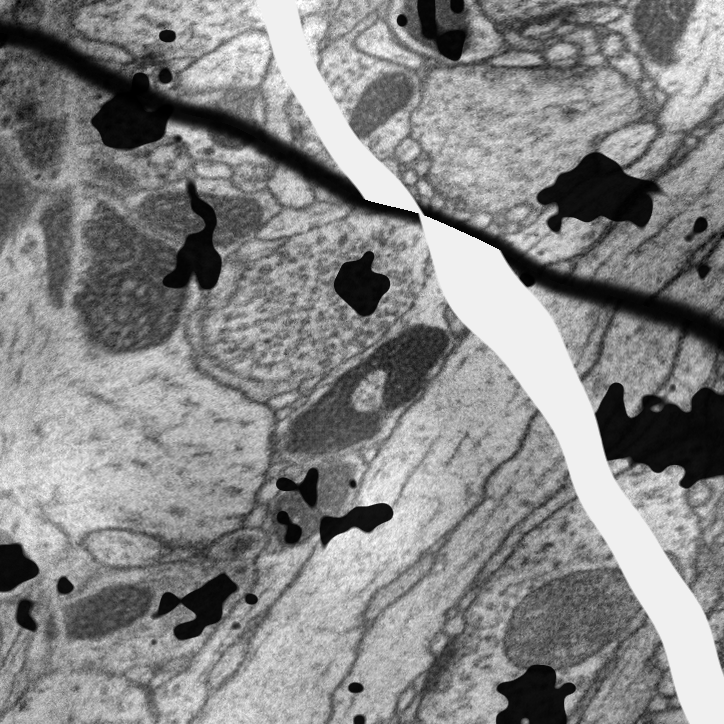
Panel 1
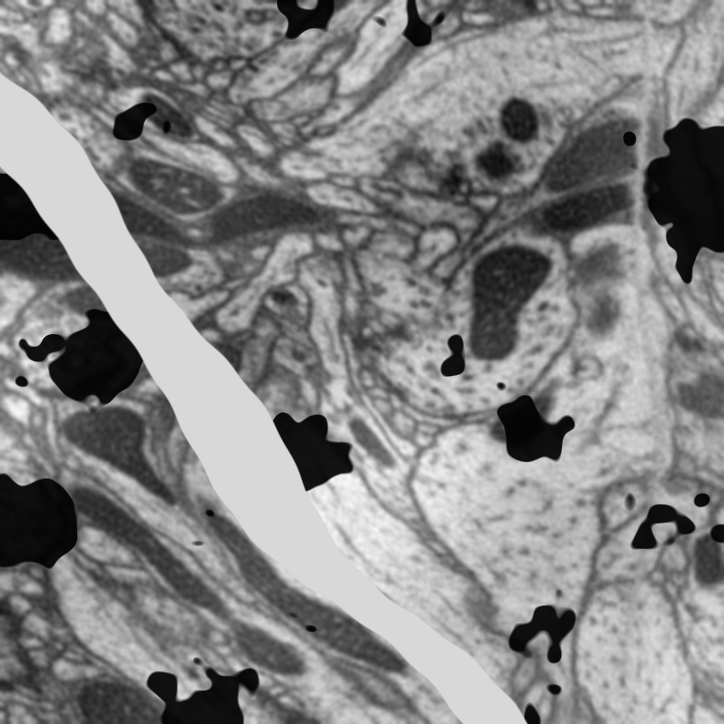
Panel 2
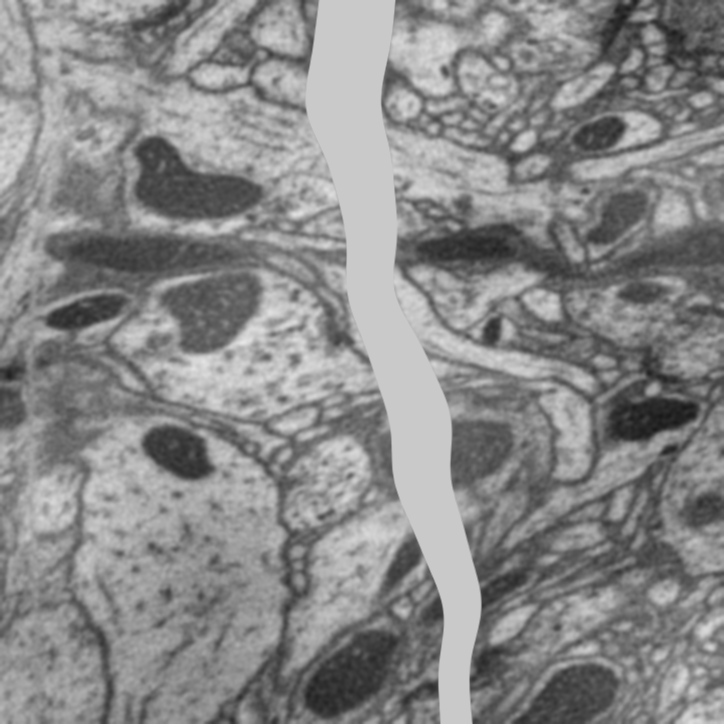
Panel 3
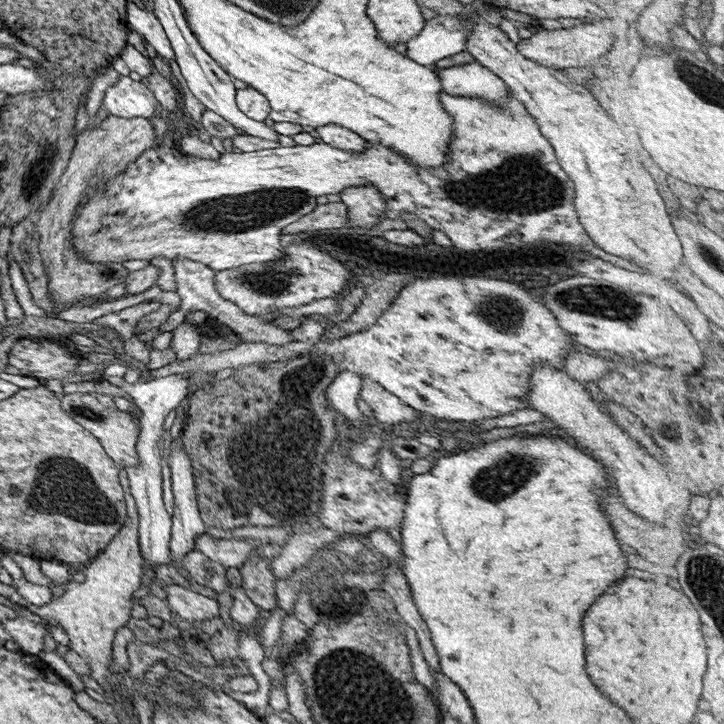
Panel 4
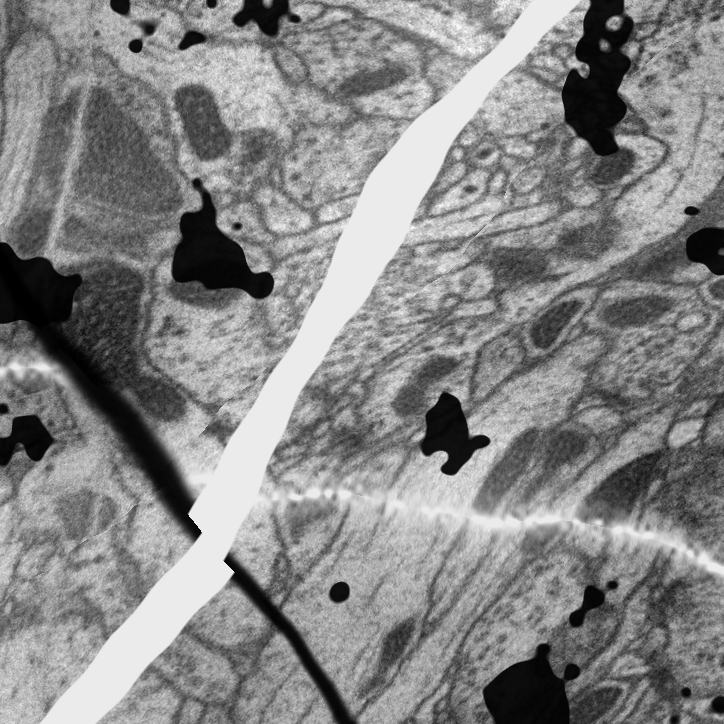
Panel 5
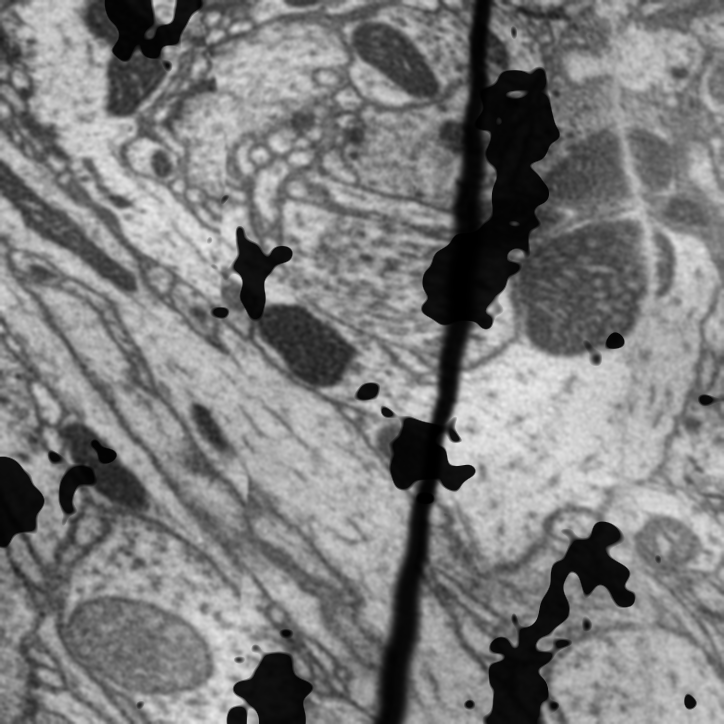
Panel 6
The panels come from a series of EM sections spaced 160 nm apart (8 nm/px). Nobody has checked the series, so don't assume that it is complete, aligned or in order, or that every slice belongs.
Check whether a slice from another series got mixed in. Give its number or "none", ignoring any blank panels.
none

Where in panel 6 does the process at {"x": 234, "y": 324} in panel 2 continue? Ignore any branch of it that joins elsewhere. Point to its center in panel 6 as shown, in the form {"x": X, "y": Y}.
{"x": 266, "y": 184}

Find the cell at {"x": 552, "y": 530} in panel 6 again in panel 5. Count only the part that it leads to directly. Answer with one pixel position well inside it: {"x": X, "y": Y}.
{"x": 139, "y": 481}

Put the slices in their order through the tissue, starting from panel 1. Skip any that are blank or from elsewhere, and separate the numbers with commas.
1, 6, 5, 2, 3, 4

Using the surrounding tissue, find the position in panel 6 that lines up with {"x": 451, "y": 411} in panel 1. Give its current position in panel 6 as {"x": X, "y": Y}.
{"x": 268, "y": 398}

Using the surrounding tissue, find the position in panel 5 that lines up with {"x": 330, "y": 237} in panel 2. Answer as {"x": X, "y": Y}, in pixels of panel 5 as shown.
{"x": 431, "y": 295}

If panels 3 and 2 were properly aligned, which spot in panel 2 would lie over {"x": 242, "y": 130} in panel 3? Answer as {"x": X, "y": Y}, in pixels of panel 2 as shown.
{"x": 471, "y": 80}

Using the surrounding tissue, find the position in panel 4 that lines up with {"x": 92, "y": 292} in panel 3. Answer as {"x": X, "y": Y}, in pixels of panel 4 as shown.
{"x": 601, "y": 280}

